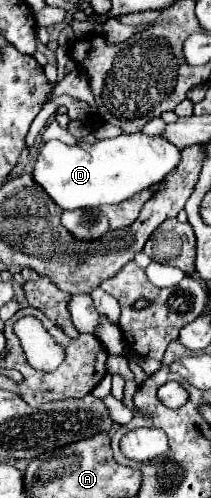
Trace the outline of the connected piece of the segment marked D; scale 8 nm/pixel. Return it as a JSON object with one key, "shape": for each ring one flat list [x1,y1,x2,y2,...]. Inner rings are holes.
{"shape":[[144,133,132,135,118,135,114,139,98,139,94,143,76,143,72,147,60,141,46,141,40,147,40,157,34,169,34,181,44,187,44,191,54,199,56,205,62,209,82,209,82,207,100,207,122,203,132,195,160,185,166,175,170,175,180,165,180,149,164,137,152,137]]}

